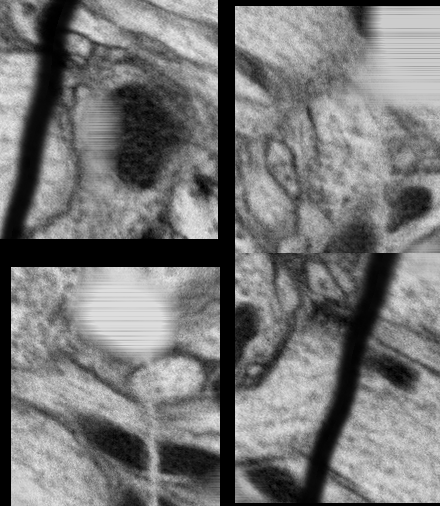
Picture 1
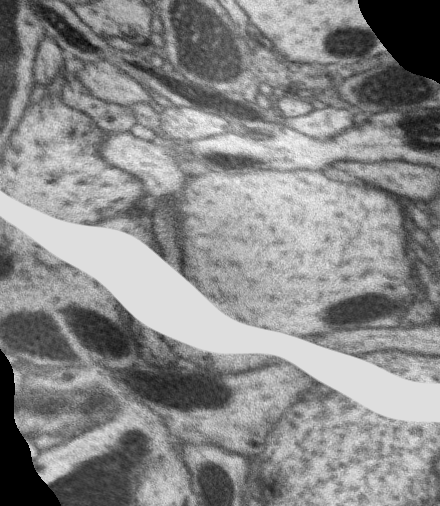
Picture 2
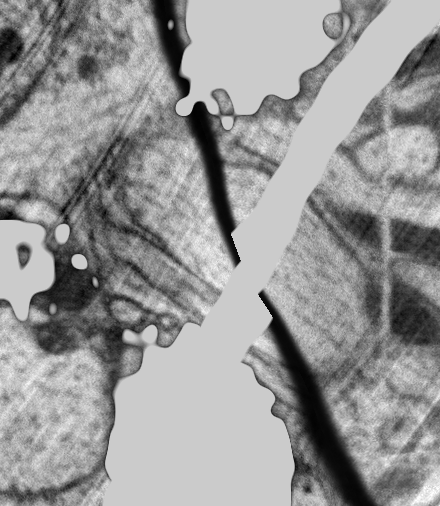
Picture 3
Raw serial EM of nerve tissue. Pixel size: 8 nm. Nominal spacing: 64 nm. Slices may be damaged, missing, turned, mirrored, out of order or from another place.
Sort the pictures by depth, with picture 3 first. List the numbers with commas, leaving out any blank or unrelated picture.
3, 1, 2

